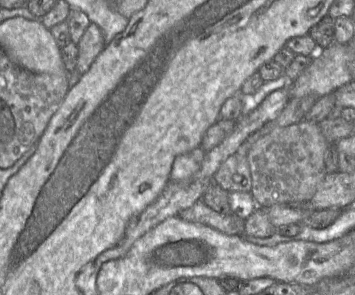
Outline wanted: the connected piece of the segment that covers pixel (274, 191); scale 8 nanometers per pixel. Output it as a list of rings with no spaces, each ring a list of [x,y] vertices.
[[[301,121],[287,127],[276,128],[260,137],[247,151],[251,173],[251,194],[258,207],[267,209],[275,204],[309,202],[322,184],[325,175],[325,153],[330,143],[321,133],[318,123]]]

